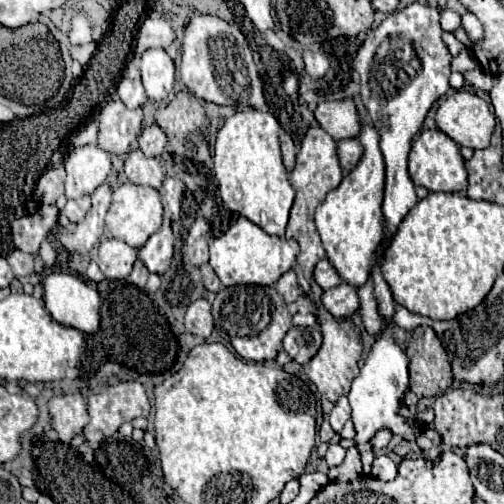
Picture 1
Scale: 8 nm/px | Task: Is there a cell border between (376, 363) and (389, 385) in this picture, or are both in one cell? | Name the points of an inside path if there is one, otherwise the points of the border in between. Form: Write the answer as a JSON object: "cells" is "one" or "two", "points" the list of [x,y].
{"cells":"one","points":[[379,376]]}

